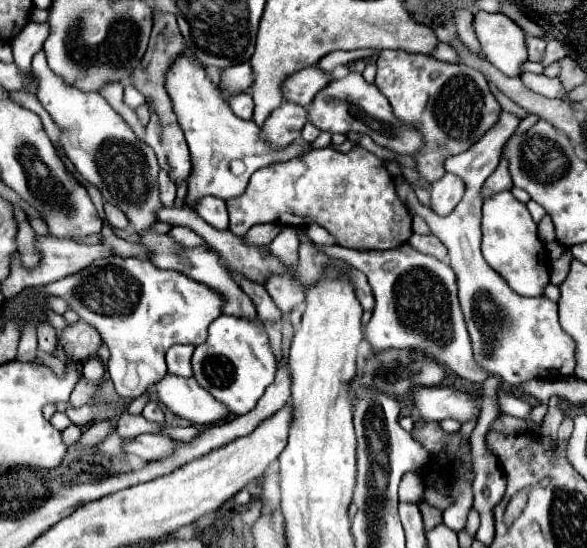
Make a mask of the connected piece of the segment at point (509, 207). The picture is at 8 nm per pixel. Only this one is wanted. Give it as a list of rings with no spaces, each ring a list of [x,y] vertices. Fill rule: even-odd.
[[[511,191],[497,193],[483,203],[481,231],[483,231],[483,243],[481,243],[483,257],[507,281],[507,285],[515,293],[525,297],[543,295],[549,283],[549,271],[543,265],[547,263],[547,253],[537,237],[537,225],[531,219],[527,207],[519,203],[511,195]]]

